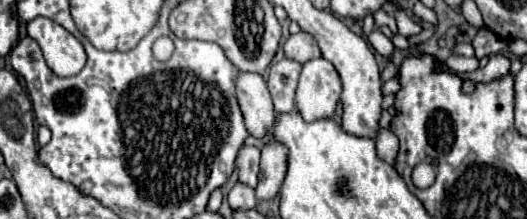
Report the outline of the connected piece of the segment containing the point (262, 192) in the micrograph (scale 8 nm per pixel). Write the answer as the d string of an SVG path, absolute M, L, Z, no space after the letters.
M270 141L262 149L262 161L260 161L260 181L256 187L256 197L262 199L272 199L278 195L282 189L282 179L286 177L286 167L288 167L288 151L286 145L278 141Z

